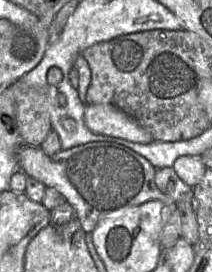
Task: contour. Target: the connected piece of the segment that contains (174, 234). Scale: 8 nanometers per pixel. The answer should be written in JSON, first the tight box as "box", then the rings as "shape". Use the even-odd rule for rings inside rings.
{"box":[18,142,182,248],"shape":[[[90,142],[47,155],[40,147],[22,145],[18,151],[18,165],[27,177],[59,191],[75,210],[76,218],[86,233],[92,233],[107,216],[159,200],[168,211],[168,219],[160,235],[162,248],[173,246],[182,237],[177,203],[158,189],[155,183],[157,169],[129,147],[114,142]]]}

